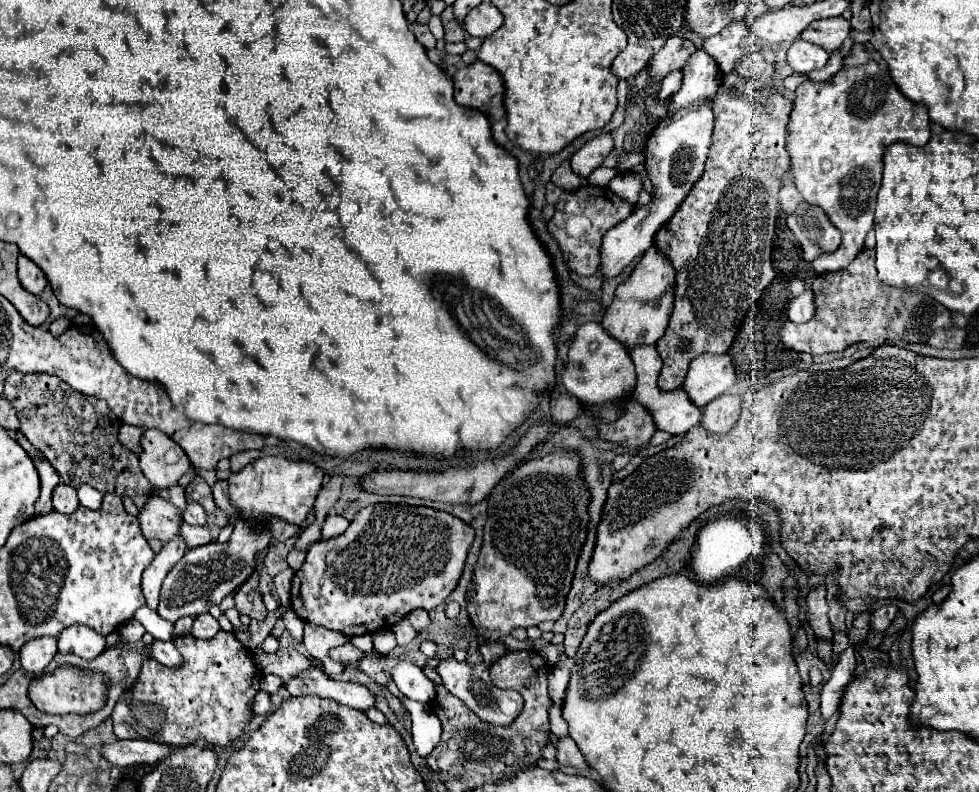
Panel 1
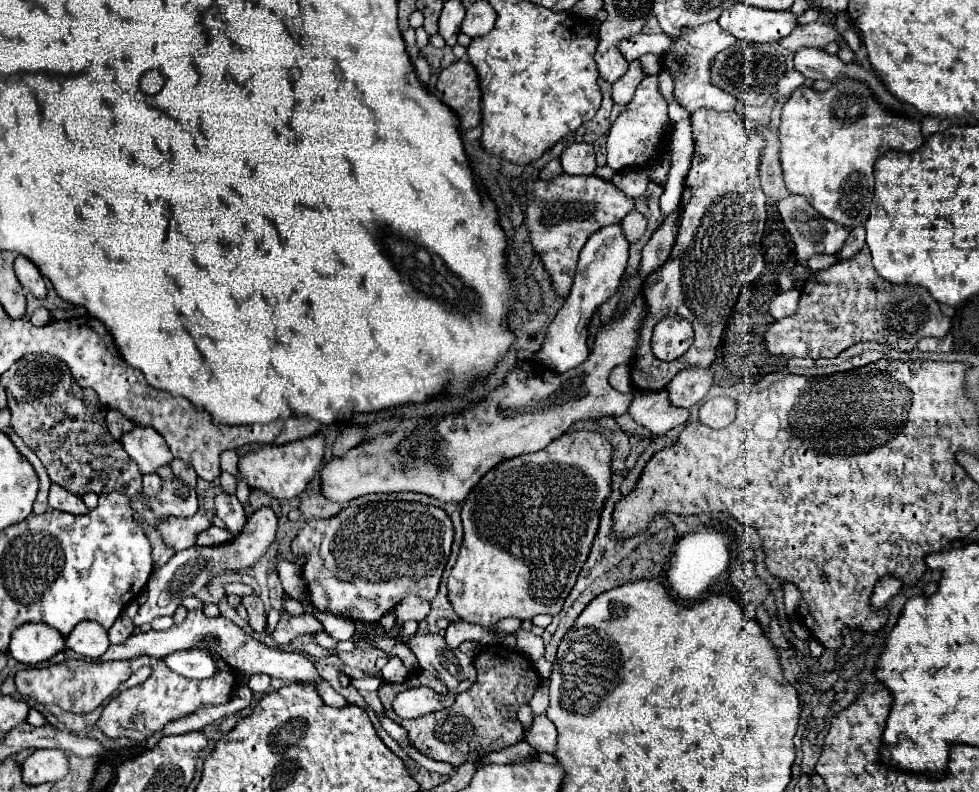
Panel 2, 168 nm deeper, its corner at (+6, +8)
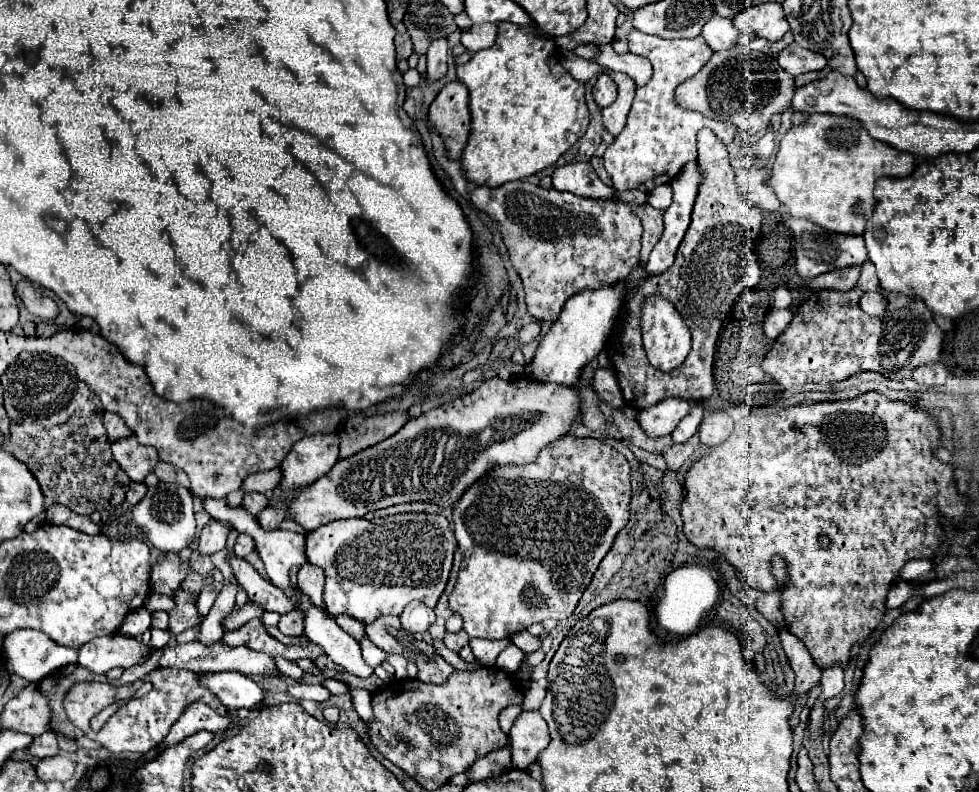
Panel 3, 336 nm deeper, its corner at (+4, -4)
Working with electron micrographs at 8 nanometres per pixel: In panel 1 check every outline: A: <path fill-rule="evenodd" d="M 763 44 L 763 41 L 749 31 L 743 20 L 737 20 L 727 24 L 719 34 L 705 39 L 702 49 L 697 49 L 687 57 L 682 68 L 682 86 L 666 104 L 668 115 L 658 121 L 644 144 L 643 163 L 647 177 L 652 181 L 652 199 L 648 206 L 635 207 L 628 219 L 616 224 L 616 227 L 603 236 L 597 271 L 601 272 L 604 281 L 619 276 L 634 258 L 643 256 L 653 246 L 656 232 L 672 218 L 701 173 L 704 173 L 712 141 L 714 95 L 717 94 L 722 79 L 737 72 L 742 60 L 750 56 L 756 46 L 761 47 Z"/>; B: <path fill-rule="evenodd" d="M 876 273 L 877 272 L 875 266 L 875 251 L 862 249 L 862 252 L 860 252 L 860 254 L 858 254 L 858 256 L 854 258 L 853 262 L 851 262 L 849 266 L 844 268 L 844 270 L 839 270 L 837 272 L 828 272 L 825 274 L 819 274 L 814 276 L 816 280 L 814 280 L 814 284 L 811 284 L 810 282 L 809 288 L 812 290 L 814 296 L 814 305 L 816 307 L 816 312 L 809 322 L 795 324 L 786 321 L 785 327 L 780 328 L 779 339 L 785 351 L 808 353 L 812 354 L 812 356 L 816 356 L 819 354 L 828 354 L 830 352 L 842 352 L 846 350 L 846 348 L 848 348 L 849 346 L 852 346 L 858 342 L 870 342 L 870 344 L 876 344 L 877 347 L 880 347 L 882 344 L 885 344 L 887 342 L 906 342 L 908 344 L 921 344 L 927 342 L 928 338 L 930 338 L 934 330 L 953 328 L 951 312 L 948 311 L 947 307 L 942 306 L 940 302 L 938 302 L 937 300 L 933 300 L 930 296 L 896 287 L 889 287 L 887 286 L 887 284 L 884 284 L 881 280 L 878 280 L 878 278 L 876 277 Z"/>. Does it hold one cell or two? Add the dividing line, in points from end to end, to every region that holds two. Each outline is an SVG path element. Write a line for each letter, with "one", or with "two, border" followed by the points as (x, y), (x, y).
A: two, border (702, 49), (715, 62), (717, 73), (721, 79)
B: one

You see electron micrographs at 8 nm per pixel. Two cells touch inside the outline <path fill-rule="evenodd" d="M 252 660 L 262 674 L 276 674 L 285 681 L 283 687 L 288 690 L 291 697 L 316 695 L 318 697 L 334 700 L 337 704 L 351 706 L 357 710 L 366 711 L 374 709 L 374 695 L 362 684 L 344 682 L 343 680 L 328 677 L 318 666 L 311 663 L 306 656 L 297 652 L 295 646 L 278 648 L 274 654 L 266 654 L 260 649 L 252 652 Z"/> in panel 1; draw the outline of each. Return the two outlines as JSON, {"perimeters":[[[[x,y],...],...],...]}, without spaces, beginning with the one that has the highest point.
{"perimeters":[[[[295,646],[279,647],[274,654],[258,649],[252,652],[252,660],[262,674],[276,674],[283,681],[291,680],[291,677],[313,665],[306,656],[297,652]]],[[[315,665],[304,669],[304,672],[297,673],[297,676],[291,677],[291,680],[285,681],[283,687],[288,690],[291,697],[316,695],[357,710],[374,709],[374,695],[368,688],[362,684],[328,677]]]]}

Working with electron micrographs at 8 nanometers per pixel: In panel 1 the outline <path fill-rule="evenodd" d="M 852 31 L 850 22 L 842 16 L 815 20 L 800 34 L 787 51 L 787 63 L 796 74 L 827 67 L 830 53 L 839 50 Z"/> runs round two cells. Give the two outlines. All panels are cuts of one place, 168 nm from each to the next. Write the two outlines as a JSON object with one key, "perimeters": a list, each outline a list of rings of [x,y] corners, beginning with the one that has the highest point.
{"perimeters":[[[[834,16],[810,23],[800,34],[800,39],[832,53],[840,49],[851,31],[850,22],[846,18]]],[[[797,39],[787,51],[787,63],[796,74],[808,75],[809,72],[827,67],[830,61],[830,53],[816,47],[816,44]]]]}

